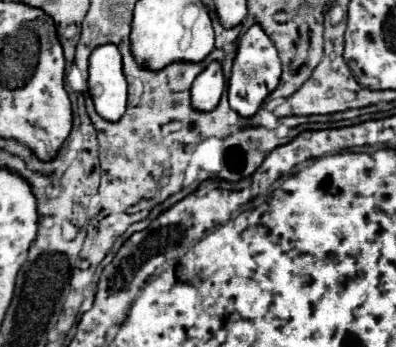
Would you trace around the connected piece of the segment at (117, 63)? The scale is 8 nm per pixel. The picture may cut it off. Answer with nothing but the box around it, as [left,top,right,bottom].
[90,46,126,122]

